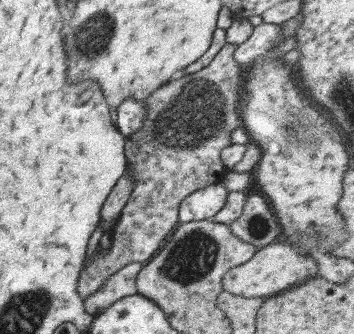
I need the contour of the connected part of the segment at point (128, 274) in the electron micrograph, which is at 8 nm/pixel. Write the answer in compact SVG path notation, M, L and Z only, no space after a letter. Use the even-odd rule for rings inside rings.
M145 263L126 264L119 272L113 276L95 294L87 296L84 300L85 312L93 316L103 314L111 304L123 300L125 296L139 294L137 291L137 276Z

